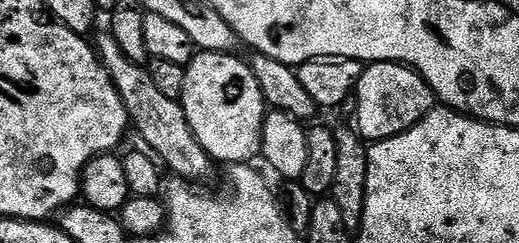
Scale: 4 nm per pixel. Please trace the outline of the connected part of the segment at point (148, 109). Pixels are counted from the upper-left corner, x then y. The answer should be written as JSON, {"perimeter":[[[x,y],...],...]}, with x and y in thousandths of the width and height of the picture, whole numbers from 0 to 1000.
{"perimeter":[[[200,140],[189,152],[187,177],[183,160],[183,206],[193,226],[195,259],[202,272],[214,333],[225,354],[229,399],[249,469],[250,510],[260,539],[264,523],[274,580],[281,588],[274,593],[320,691],[326,683],[341,716],[335,724],[343,741],[374,745],[372,737],[399,733],[408,712],[410,687],[414,691],[412,658],[405,654],[403,634],[387,609],[383,580],[372,556],[372,535],[347,420],[329,399],[314,399],[314,383],[306,383],[306,366],[299,366],[285,288],[274,263],[247,243],[237,218],[237,202],[229,202],[216,140]]]}

